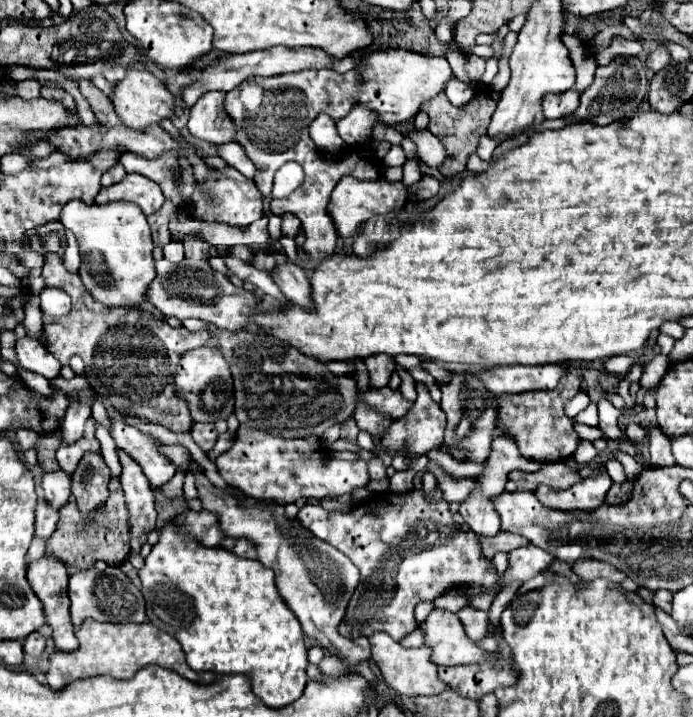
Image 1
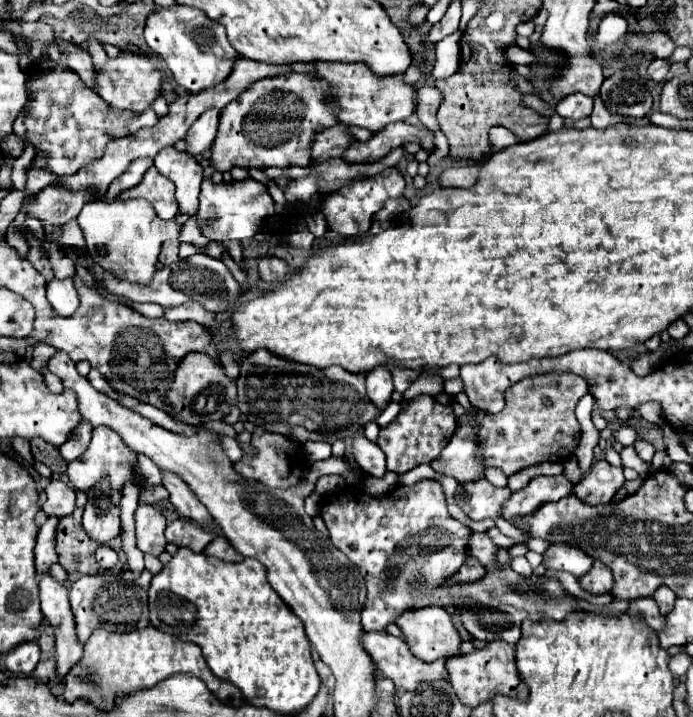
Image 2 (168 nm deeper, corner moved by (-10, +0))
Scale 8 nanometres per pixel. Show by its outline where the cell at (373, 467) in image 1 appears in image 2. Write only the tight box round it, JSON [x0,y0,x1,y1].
[352,432,386,476]

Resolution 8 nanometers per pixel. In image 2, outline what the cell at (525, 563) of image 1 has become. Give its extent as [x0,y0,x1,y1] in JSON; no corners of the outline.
[544,544,594,578]

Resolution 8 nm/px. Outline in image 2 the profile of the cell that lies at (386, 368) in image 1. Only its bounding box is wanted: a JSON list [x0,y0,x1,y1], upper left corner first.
[366,366,394,410]

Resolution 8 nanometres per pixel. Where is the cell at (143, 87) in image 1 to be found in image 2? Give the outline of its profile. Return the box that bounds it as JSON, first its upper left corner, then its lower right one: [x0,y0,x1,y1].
[94,50,162,114]

